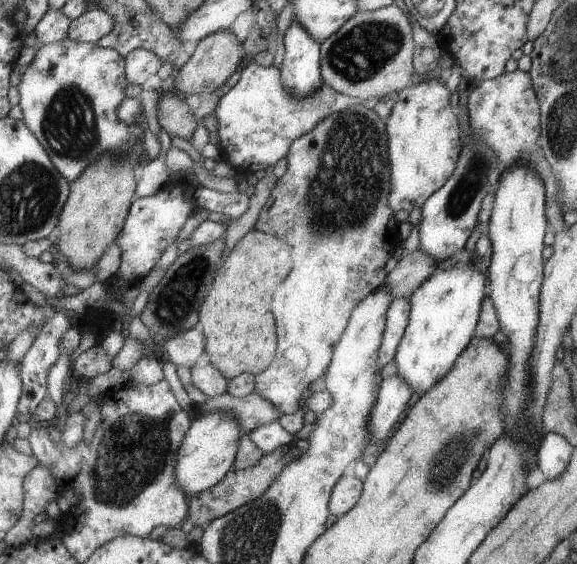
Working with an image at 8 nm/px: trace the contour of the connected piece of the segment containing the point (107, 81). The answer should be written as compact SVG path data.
M66 38L58 43L39 46L34 59L20 77L17 86L20 100L17 107L22 112L21 120L40 141L53 167L70 182L77 179L94 159L101 158L106 151L122 153L134 146L138 126L126 125L117 117L117 108L126 97L124 73L125 60L114 49L97 47L94 42L76 42Z

